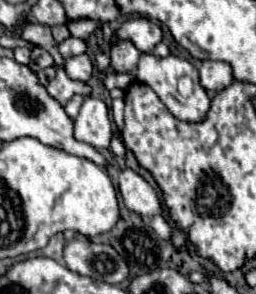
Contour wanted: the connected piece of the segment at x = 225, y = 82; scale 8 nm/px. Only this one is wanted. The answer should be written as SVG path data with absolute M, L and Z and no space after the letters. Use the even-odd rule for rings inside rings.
M202 61L198 73L200 73L200 85L206 91L222 91L234 81L230 65L224 61Z

